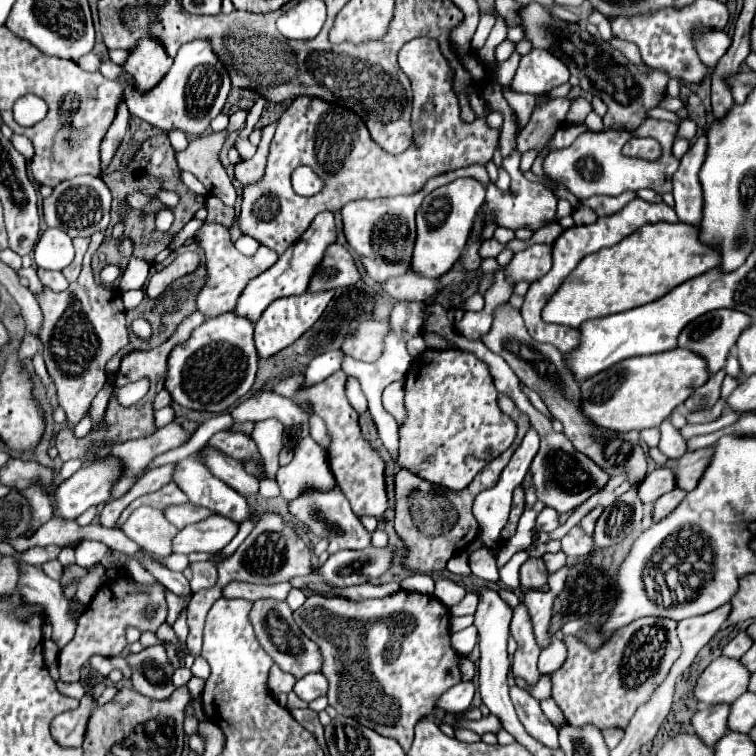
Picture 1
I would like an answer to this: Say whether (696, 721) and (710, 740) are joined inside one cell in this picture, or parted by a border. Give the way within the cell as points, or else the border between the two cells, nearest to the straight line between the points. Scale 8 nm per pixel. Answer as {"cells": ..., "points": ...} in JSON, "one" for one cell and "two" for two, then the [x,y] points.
{"cells":"one","points":[[702,732]]}

